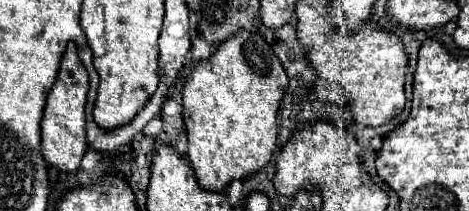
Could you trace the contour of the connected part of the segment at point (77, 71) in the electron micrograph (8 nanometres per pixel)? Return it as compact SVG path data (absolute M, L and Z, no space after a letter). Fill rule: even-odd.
M75 44L67 46L67 52L63 56L57 82L53 84L47 106L41 122L41 154L45 162L51 168L57 168L59 172L73 174L77 172L83 154L87 152L87 138L85 138L85 102L87 102L87 90L89 90L89 76L85 66L81 64Z

